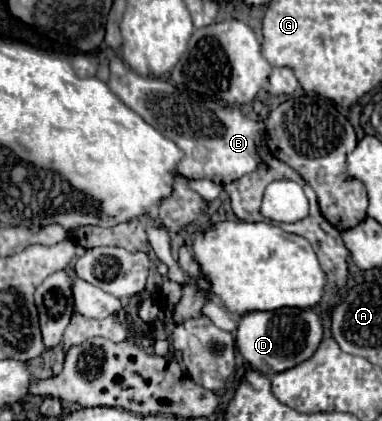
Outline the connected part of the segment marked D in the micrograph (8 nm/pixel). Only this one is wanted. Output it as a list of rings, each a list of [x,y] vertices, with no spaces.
[[[313,310],[291,312],[249,312],[241,316],[237,328],[237,348],[243,358],[263,372],[267,378],[273,378],[279,372],[295,368],[303,360],[309,360],[323,340],[323,320]]]

